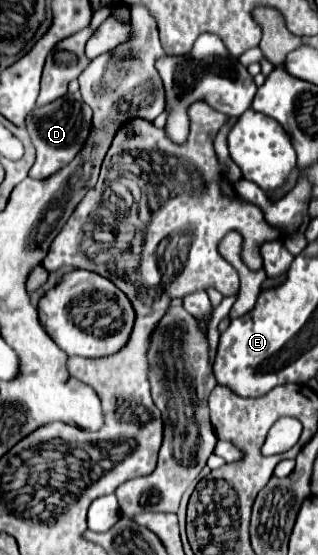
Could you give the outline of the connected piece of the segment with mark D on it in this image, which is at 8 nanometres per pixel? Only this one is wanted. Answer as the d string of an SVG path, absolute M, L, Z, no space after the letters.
M79 91L67 93L65 97L59 97L41 109L35 109L27 117L27 131L37 149L37 165L31 167L29 177L47 179L47 177L55 175L59 169L63 169L63 165L71 163L71 159L75 159L79 149L83 149L83 145L91 133L91 125L93 125L93 111L83 101Z

